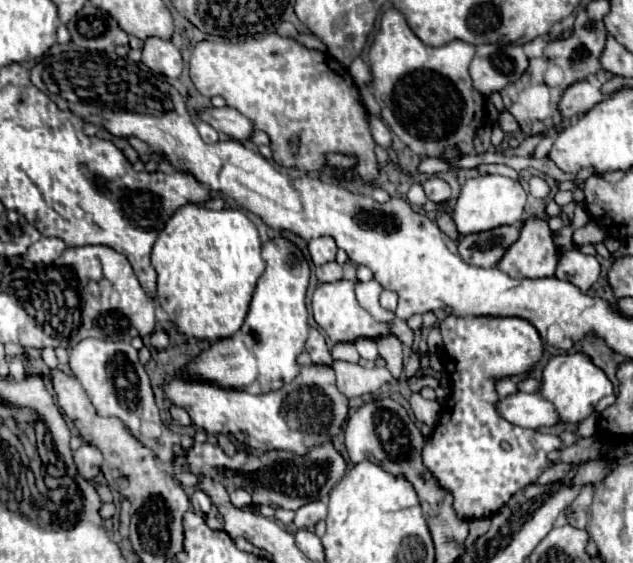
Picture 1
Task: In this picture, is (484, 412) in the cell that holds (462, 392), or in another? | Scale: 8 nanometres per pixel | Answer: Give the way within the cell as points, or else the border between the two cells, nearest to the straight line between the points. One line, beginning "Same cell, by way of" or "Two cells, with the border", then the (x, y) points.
Same cell, by way of (474, 400)

